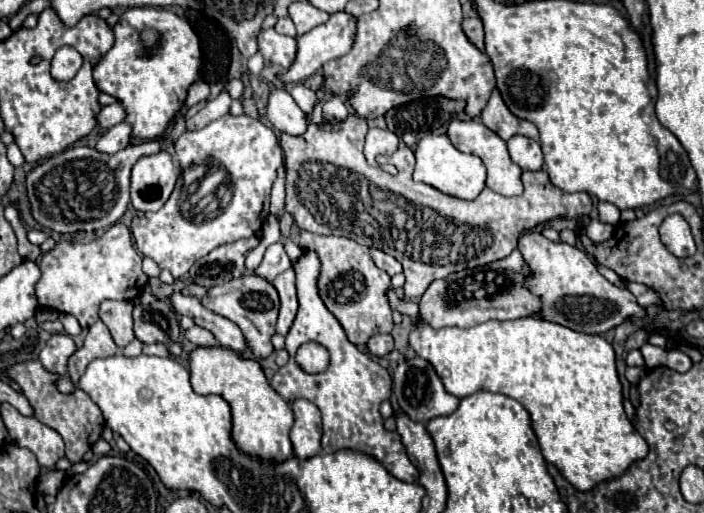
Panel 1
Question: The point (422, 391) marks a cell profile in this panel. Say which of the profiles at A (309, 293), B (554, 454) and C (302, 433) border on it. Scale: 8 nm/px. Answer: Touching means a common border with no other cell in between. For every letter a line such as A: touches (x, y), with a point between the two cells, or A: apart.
A: touches (391, 386)
B: touches (438, 377)
C: apart

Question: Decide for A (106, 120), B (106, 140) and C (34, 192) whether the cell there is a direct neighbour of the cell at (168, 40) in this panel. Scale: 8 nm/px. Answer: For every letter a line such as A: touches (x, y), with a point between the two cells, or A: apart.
A: touches (122, 108)
B: touches (130, 129)
C: touches (148, 140)

